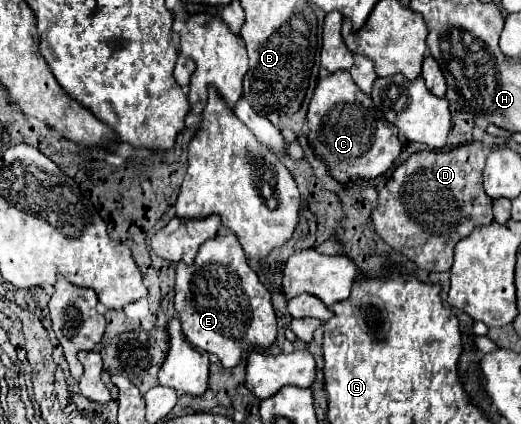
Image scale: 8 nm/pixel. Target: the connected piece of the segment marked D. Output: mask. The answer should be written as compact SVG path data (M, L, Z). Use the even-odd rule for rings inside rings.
M465 142L447 152L423 150L411 154L377 192L379 206L371 210L375 232L419 268L429 272L449 270L453 246L469 236L475 226L493 222L491 198L483 190L485 156L481 142Z

